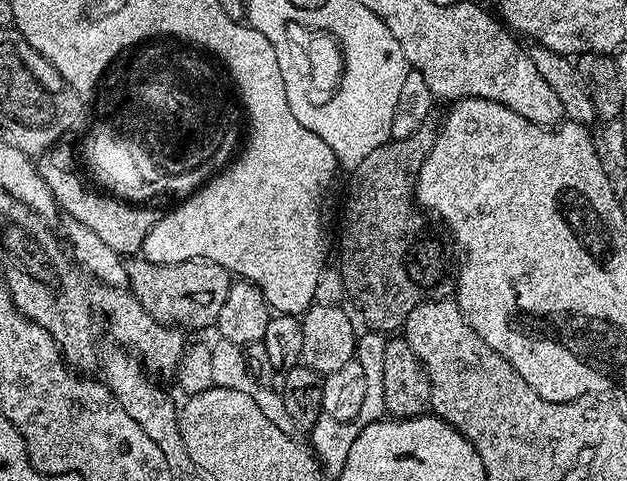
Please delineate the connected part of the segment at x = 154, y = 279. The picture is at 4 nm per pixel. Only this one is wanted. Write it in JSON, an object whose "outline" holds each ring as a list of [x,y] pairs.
{"outline":[[[134,258],[126,264],[129,291],[147,314],[167,328],[213,329],[220,318],[220,309],[228,302],[232,273],[211,260],[192,260],[179,264],[154,264],[145,258]]]}

